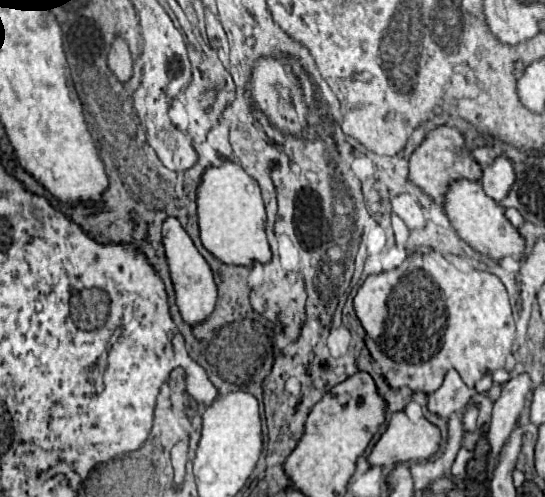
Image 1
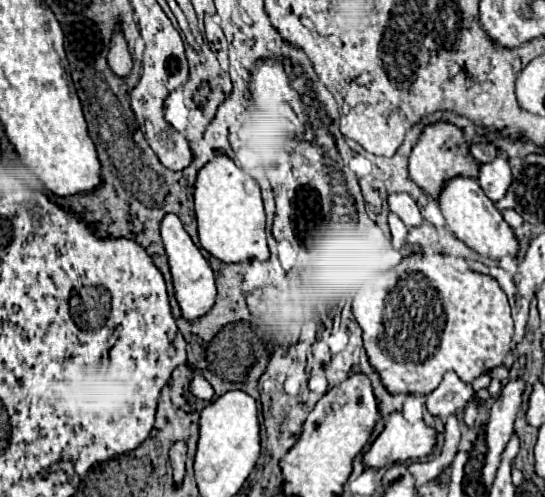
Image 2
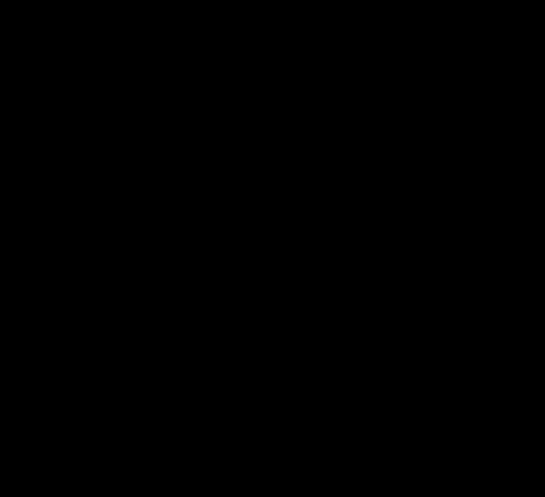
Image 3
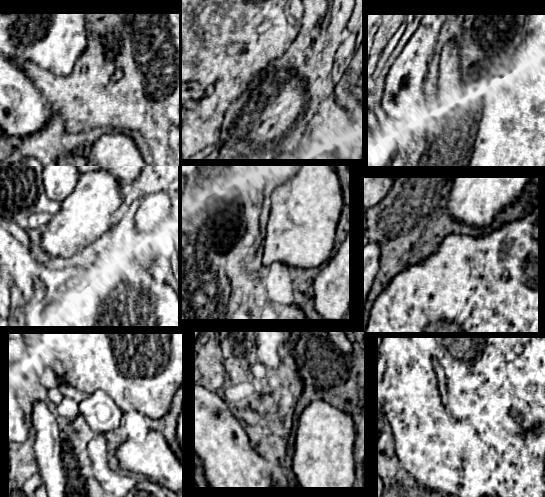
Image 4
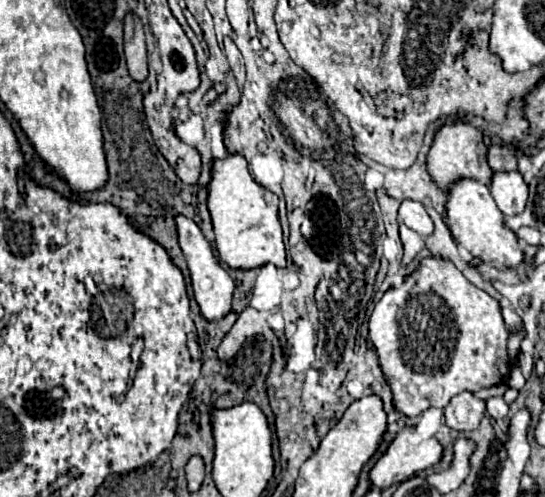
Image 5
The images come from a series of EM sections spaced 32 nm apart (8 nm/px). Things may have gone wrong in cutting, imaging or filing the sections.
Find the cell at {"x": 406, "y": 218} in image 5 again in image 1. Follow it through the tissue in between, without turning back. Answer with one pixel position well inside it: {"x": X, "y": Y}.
{"x": 408, "y": 208}

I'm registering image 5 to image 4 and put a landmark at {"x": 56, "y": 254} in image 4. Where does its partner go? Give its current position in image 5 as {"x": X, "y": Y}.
{"x": 512, "y": 267}

